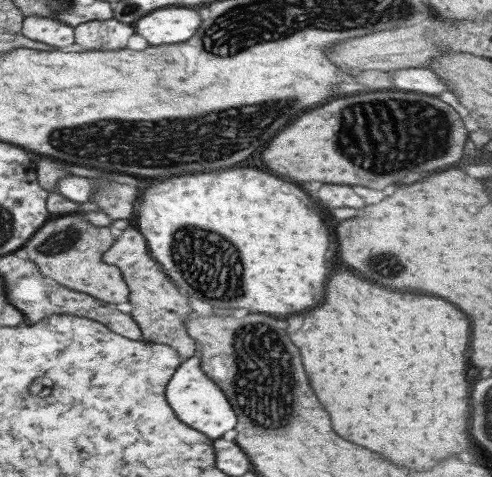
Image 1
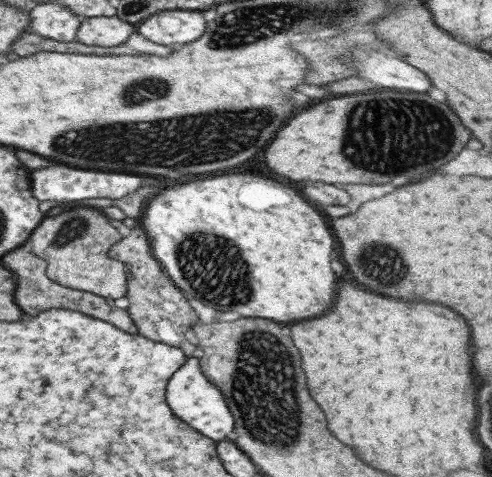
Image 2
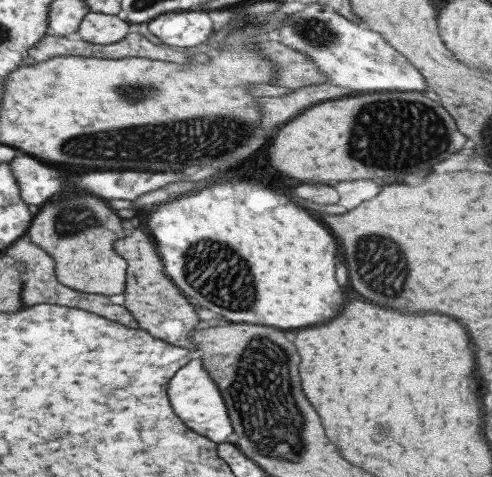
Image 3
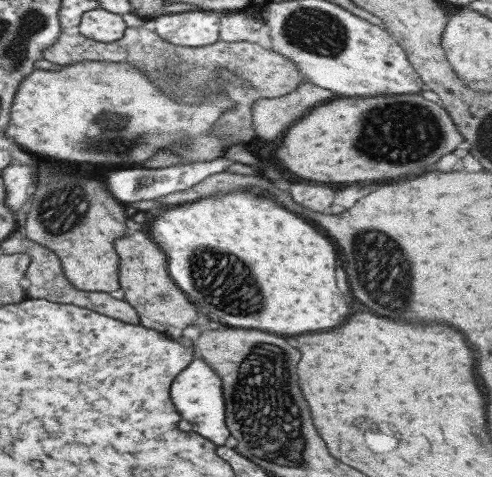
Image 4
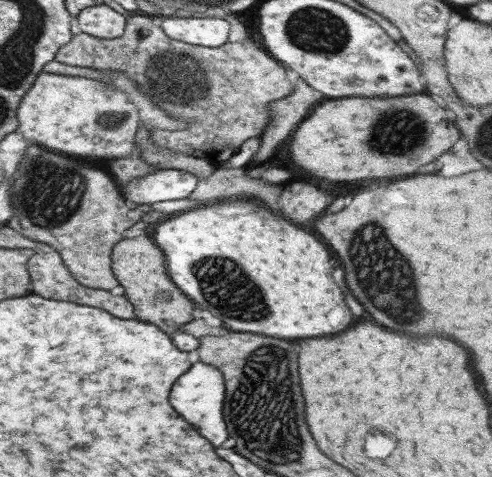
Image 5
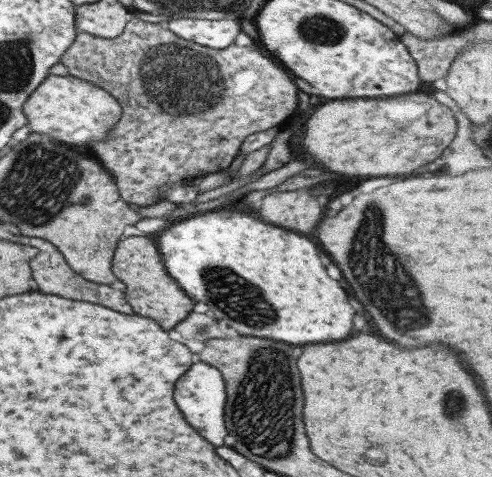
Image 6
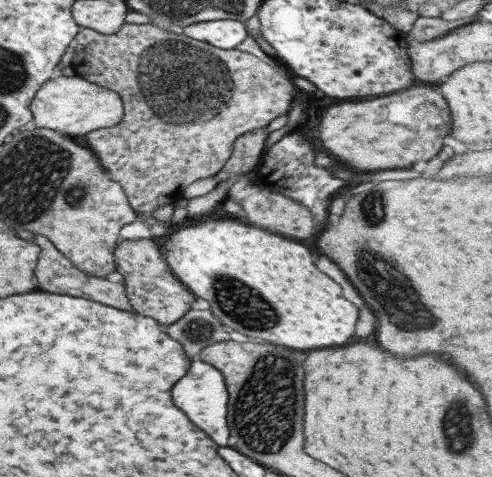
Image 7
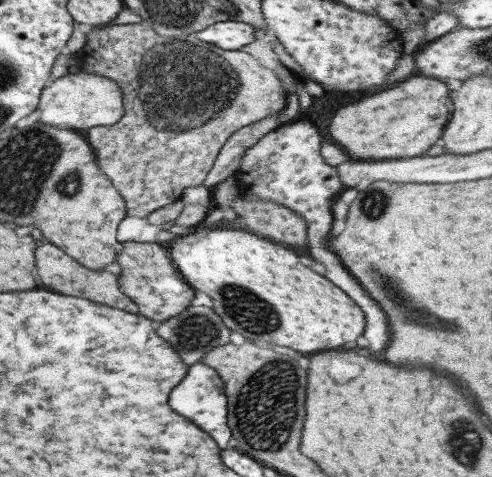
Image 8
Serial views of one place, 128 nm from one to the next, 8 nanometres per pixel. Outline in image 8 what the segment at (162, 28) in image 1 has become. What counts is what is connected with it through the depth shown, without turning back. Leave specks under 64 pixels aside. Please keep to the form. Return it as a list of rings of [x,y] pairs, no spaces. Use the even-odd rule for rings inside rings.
[[[219,21],[193,35],[218,49],[239,51],[241,47],[253,42],[256,34],[256,30],[245,22]]]

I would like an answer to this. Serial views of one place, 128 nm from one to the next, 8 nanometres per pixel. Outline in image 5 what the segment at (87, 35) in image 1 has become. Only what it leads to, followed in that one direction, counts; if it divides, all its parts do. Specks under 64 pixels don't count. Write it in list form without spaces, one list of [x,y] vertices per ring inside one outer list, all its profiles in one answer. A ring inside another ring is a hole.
[[[101,3],[79,11],[77,24],[81,33],[95,38],[111,39],[122,35],[126,19]]]

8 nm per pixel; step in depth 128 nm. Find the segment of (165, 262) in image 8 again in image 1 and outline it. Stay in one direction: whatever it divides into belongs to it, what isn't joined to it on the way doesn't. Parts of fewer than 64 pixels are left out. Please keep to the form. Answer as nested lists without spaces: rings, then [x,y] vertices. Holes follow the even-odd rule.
[[[131,226],[125,227],[102,254],[102,260],[120,270],[128,288],[127,300],[131,304],[129,315],[137,324],[143,341],[171,346],[182,360],[191,357],[197,344],[185,330],[185,322],[191,312],[191,308],[187,306],[187,298],[177,292],[177,288],[161,272],[161,266],[147,256],[147,248],[139,231]]]

